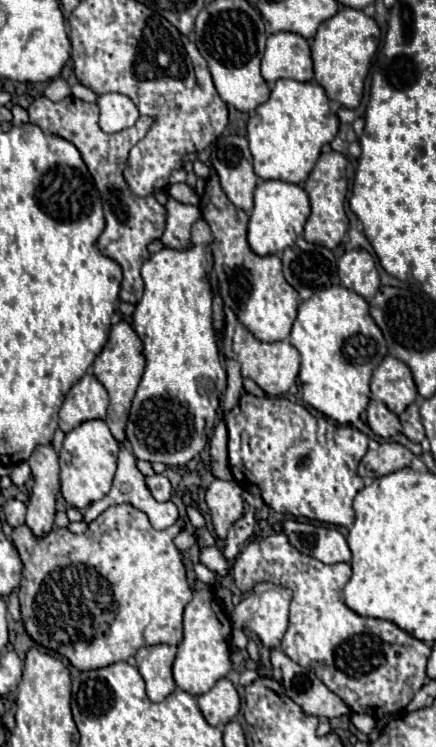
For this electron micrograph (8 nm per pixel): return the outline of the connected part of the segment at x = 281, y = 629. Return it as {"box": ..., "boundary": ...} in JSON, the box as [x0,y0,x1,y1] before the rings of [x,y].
{"box":[234,582,292,648],"boundary":[[[258,582],[252,592],[234,608],[234,624],[258,634],[266,648],[280,646],[288,626],[292,590],[270,582]]]}

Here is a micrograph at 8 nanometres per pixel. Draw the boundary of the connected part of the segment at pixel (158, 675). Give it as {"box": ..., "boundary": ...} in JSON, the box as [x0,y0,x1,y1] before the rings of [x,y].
{"box":[136,644,176,702],"boundary":[[[156,644],[144,646],[136,652],[136,666],[146,682],[146,694],[152,702],[164,700],[170,692],[174,692],[176,684],[172,678],[172,664],[176,658],[176,646]]]}

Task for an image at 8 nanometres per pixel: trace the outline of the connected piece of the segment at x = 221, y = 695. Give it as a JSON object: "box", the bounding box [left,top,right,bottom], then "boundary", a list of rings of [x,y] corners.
{"box":[198,678,240,728],"boundary":[[[224,678],[218,680],[210,692],[198,698],[198,706],[210,726],[224,728],[228,722],[236,718],[240,710],[240,696],[234,684],[228,678]]]}

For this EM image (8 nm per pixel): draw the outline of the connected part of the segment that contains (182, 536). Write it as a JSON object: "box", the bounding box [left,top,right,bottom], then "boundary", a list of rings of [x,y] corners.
{"box":[176,532,198,552],"boundary":[[[180,532],[178,536],[176,536],[176,546],[178,546],[178,550],[182,550],[182,552],[186,552],[186,550],[190,550],[196,542],[198,542],[198,538],[194,536],[194,534],[190,534],[190,532]]]}

